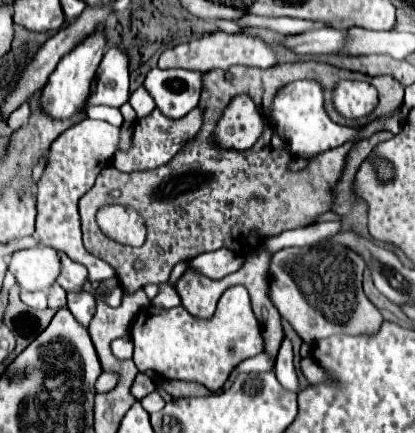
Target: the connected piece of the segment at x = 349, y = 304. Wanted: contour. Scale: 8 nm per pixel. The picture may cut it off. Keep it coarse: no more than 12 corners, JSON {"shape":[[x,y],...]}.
{"shape":[[358,253],[270,257],[270,301],[308,345],[376,333]]}

